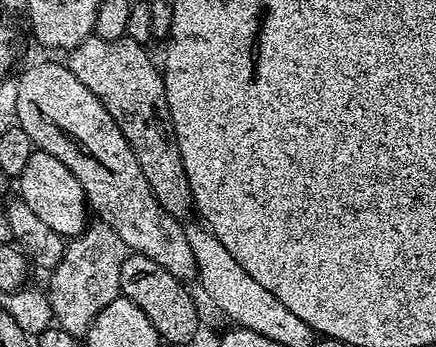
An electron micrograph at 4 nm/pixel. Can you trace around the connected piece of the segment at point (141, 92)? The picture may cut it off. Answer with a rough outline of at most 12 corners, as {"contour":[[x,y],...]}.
{"contour":[[128,36],[66,65],[170,216],[194,214],[161,67]]}

